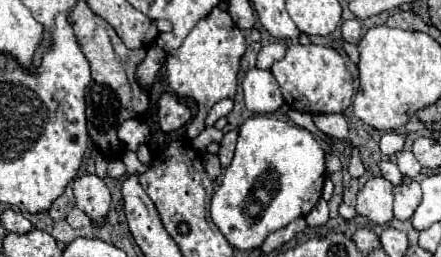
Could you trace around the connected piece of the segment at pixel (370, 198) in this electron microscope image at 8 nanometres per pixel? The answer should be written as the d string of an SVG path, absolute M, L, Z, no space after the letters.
M371 178L357 196L357 214L369 218L375 224L387 224L393 220L393 184L385 178Z

